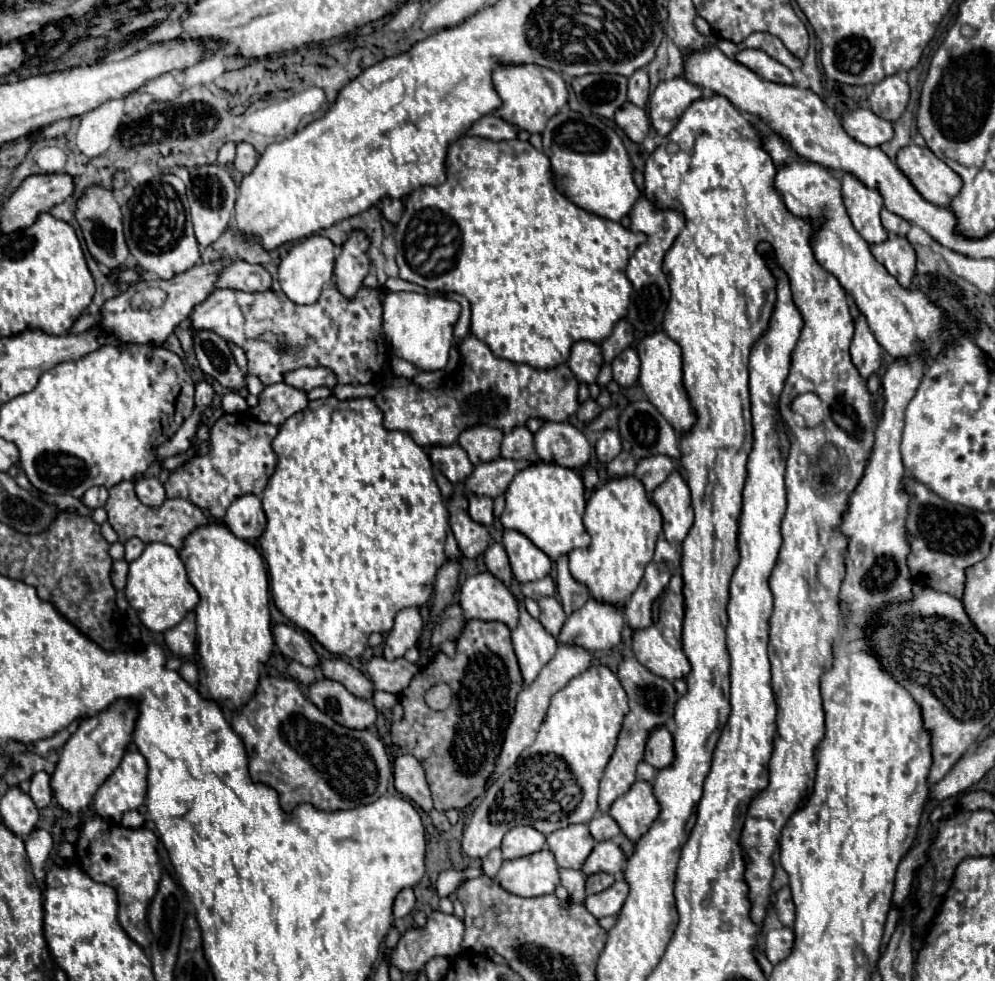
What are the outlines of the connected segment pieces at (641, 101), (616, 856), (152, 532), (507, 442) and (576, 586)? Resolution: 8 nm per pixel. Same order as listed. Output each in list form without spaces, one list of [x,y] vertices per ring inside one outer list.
[[[637,71],[629,77],[629,101],[637,107],[645,107],[649,99],[649,77],[645,71]]]
[[[601,841],[595,845],[593,853],[589,855],[589,859],[583,865],[583,873],[591,875],[591,873],[623,873],[625,867],[625,853],[621,851],[621,847],[615,841]]]
[[[123,481],[123,483],[115,485],[113,489],[109,489],[109,501],[105,505],[105,511],[109,515],[111,527],[119,535],[121,543],[125,543],[127,539],[131,539],[135,535],[143,543],[161,541],[161,543],[167,543],[167,545],[171,545],[175,549],[179,549],[183,545],[183,539],[195,527],[205,525],[209,521],[201,509],[197,509],[191,501],[185,501],[185,499],[179,499],[179,497],[165,499],[163,505],[157,507],[157,509],[149,509],[147,505],[141,505],[141,501],[135,495],[135,487],[133,487],[131,481]]]
[[[527,427],[513,429],[513,433],[507,433],[501,443],[501,457],[503,459],[529,459],[539,461],[535,447],[533,447],[533,433]]]
[[[567,557],[557,559],[557,591],[559,591],[559,597],[561,597],[563,611],[567,615],[571,615],[579,607],[583,607],[585,601],[589,601],[589,597],[591,597],[589,589],[583,583],[575,581],[573,575],[569,573]]]

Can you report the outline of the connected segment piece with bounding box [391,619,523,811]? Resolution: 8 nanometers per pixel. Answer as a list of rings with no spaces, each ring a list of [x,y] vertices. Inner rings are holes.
[[[473,619],[465,623],[457,639],[455,655],[447,657],[445,653],[437,653],[433,661],[413,677],[409,687],[399,693],[405,717],[401,723],[393,723],[391,733],[415,733],[415,747],[421,747],[423,769],[437,811],[447,811],[451,807],[463,809],[463,797],[473,801],[483,795],[501,753],[505,729],[509,727],[521,689],[523,679],[513,653],[509,627],[497,621]],[[441,681],[453,689],[455,701],[445,711],[433,711],[425,703],[425,693],[431,685]]]

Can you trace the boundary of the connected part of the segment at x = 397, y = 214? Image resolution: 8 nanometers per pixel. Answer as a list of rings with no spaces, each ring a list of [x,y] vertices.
[[[383,197],[381,199],[381,211],[383,211],[383,217],[391,223],[397,223],[401,219],[401,211],[403,211],[403,203],[397,201],[397,199],[391,199],[391,197]]]

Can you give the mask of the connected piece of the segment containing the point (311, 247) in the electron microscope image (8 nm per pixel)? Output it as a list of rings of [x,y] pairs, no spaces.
[[[311,235],[283,257],[279,265],[279,283],[281,291],[297,305],[311,305],[319,299],[321,291],[333,283],[333,263],[335,263],[335,245],[321,235]]]

